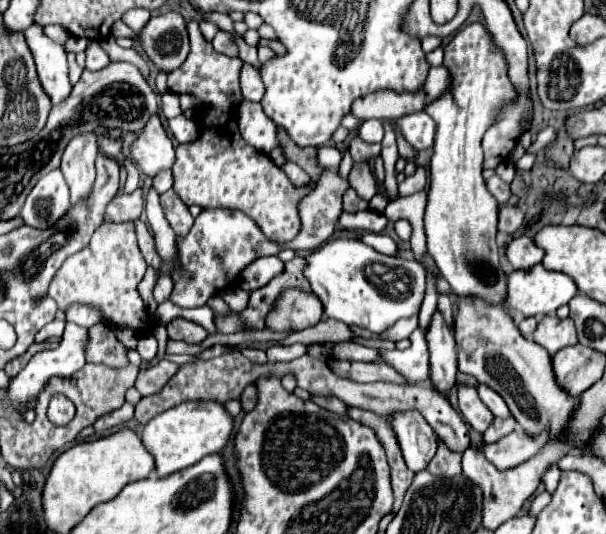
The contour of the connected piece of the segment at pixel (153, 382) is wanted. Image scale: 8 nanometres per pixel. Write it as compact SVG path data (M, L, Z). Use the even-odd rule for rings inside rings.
M160 361L158 365L154 365L152 369L148 371L142 371L134 383L134 387L140 391L140 395L154 395L158 393L166 383L168 379L178 371L178 365L176 363L170 363L170 361Z

